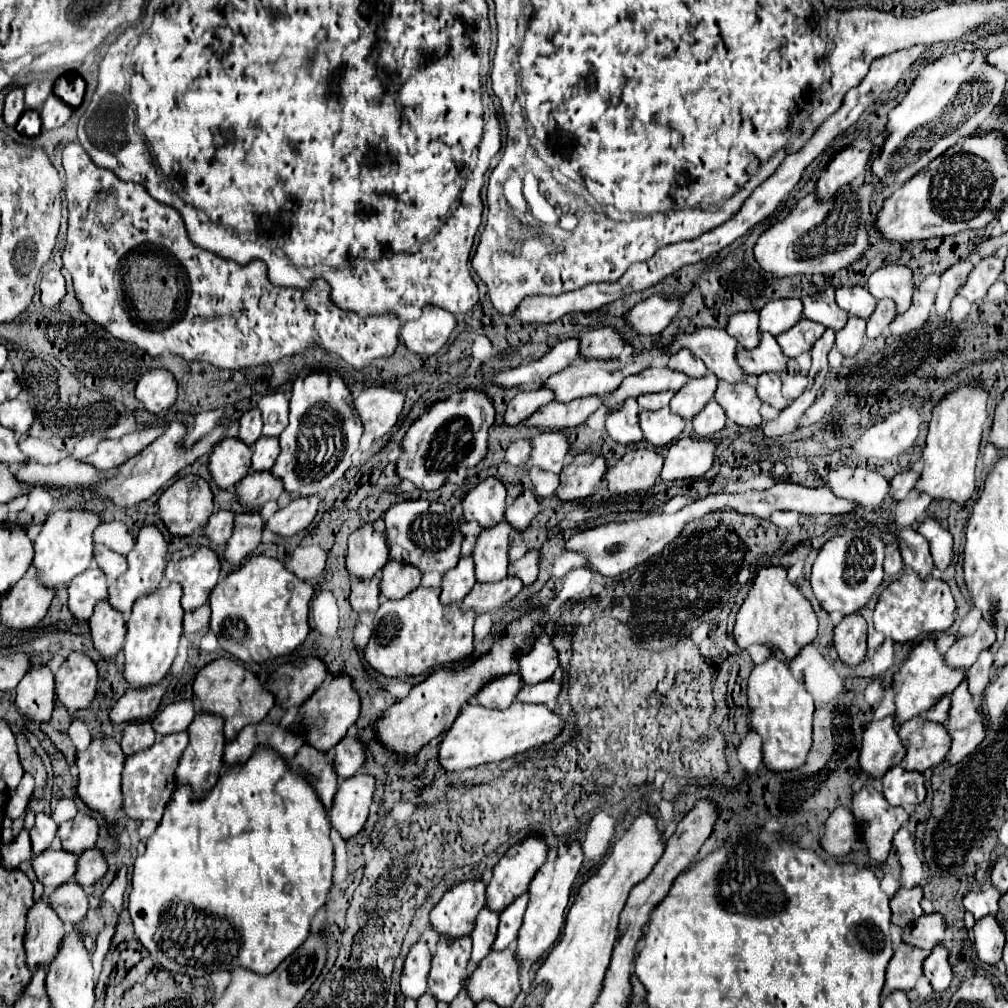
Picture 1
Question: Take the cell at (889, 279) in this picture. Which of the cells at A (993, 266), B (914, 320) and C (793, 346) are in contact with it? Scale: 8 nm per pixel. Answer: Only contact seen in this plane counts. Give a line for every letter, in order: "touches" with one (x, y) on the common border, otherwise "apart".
A: apart
B: touches (910, 303)
C: apart

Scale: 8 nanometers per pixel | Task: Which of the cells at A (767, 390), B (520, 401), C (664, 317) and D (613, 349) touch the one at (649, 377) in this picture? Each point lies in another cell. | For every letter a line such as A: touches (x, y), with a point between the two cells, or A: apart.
A: apart
B: apart
C: apart
D: apart

